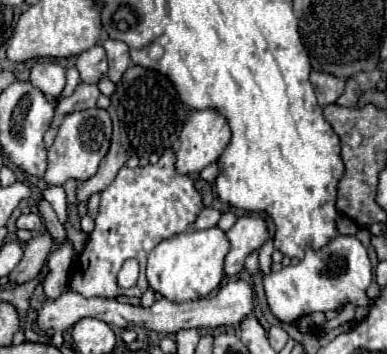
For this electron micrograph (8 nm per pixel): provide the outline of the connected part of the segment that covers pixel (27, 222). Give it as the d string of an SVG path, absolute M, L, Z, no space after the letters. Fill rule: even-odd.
M29 213L29 215L19 215L17 219L17 229L29 229L33 233L37 233L37 229L41 229L41 217L37 213Z

